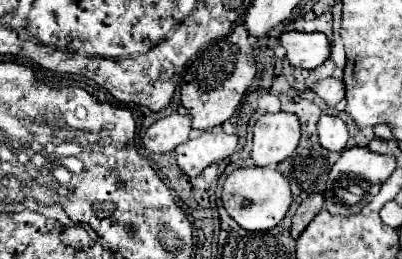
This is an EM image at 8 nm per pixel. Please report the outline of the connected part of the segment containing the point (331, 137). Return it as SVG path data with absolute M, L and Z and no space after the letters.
M323 114L319 118L317 134L319 134L321 146L333 152L341 152L349 140L347 124L339 116L329 116L329 114Z

